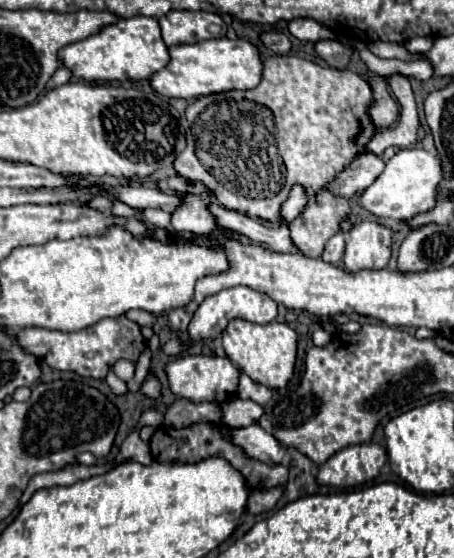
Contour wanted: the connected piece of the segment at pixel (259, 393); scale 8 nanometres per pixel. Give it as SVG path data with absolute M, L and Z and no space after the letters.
M240 374L238 398L250 398L256 404L266 404L272 398L272 390L268 386L262 386L262 384L250 380L246 374Z

